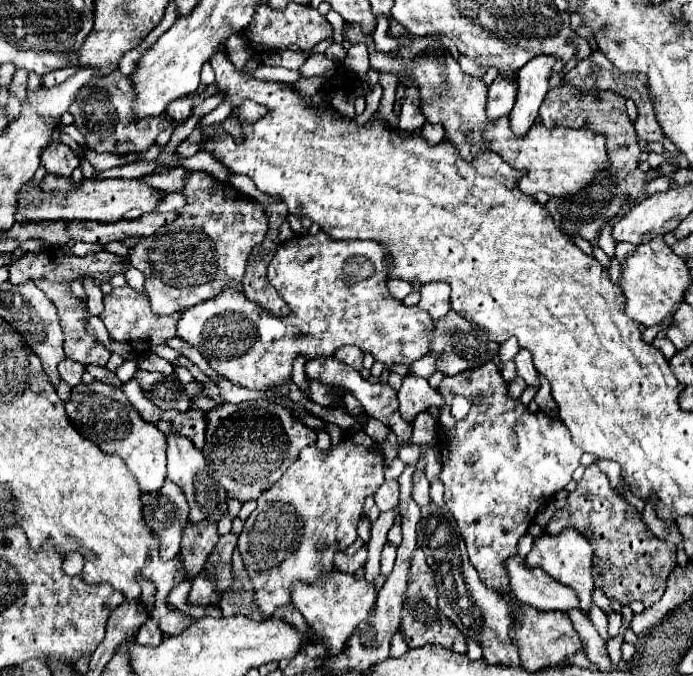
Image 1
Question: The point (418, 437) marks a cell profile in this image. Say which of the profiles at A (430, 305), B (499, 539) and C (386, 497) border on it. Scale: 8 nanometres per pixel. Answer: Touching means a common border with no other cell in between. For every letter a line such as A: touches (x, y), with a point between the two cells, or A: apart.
A: apart
B: touches (437, 432)
C: apart

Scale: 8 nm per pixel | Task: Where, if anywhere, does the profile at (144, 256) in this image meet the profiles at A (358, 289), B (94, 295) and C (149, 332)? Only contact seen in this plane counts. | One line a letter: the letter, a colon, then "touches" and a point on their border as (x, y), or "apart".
A: touches (201, 302)
B: apart
C: touches (156, 312)

